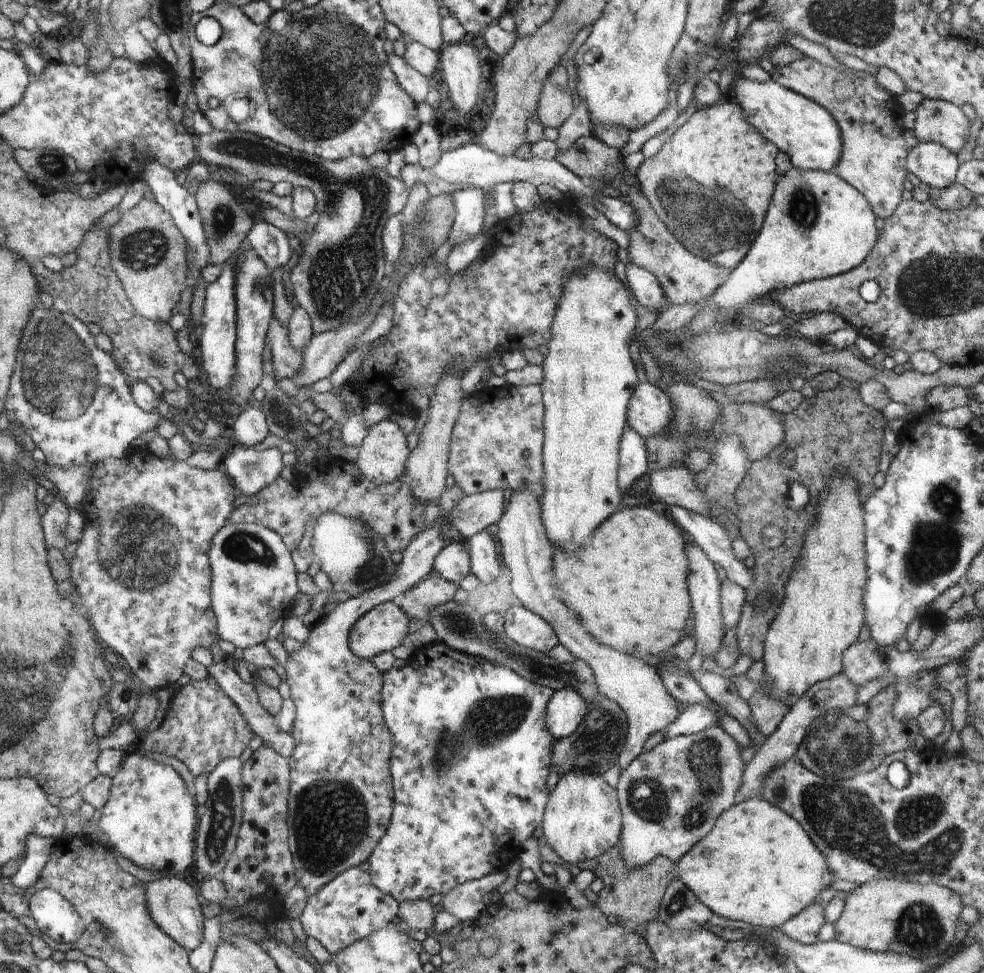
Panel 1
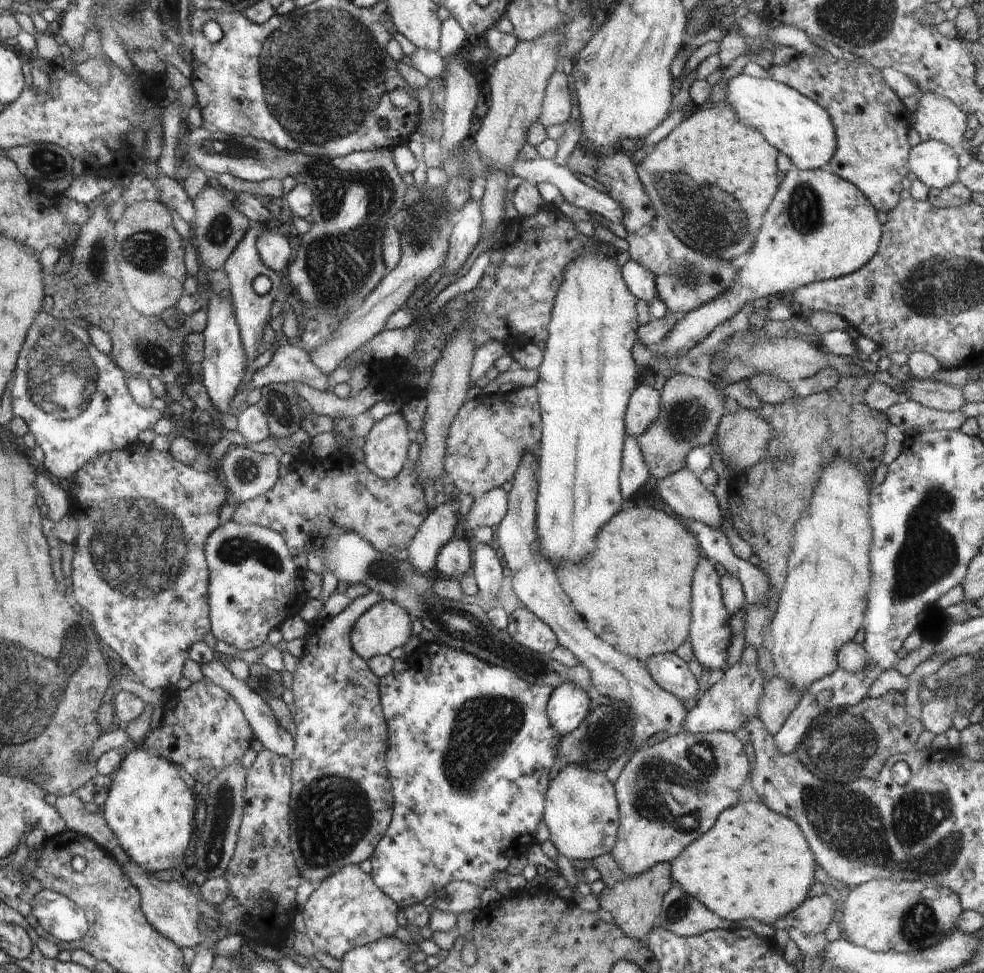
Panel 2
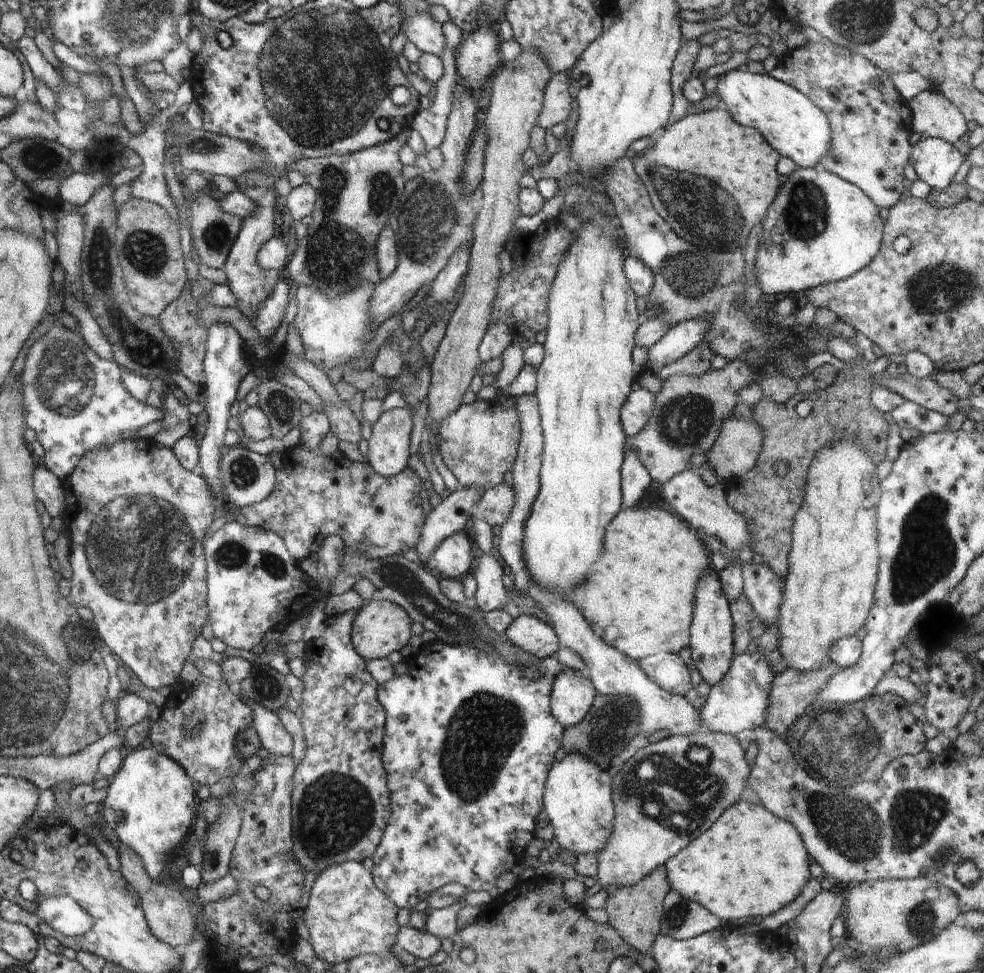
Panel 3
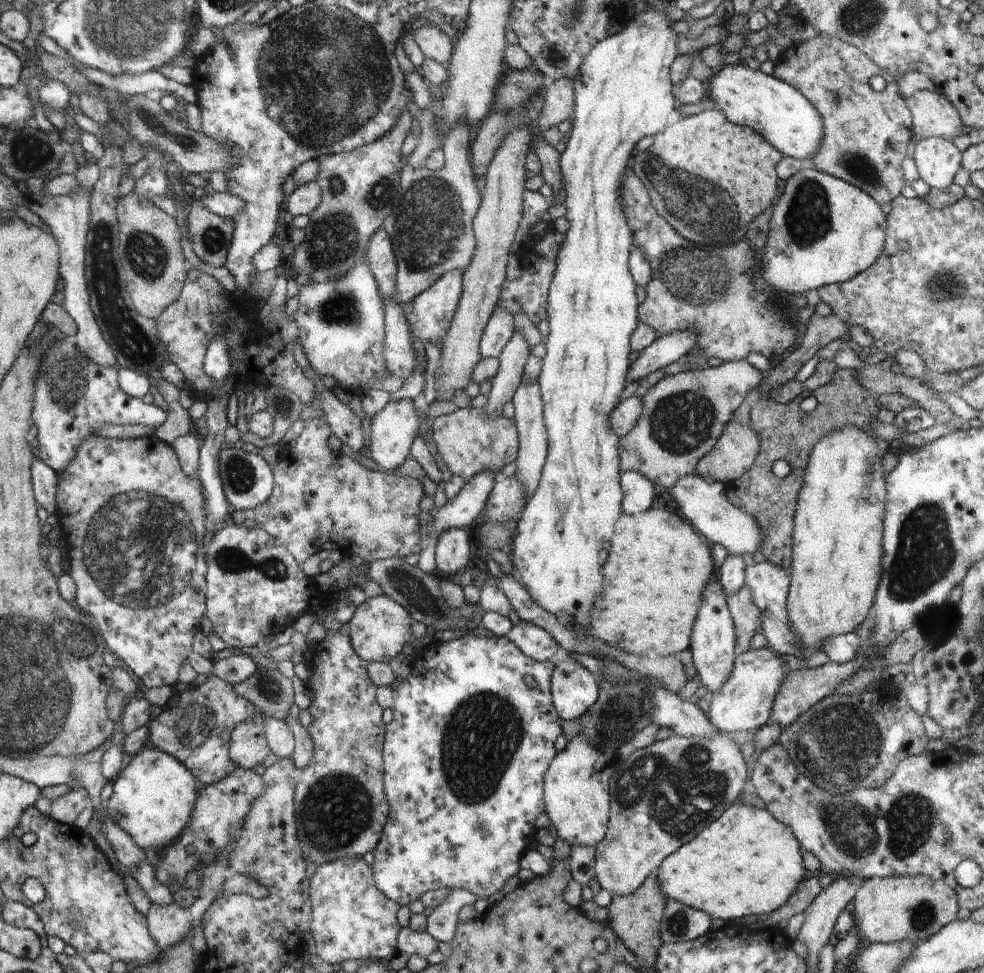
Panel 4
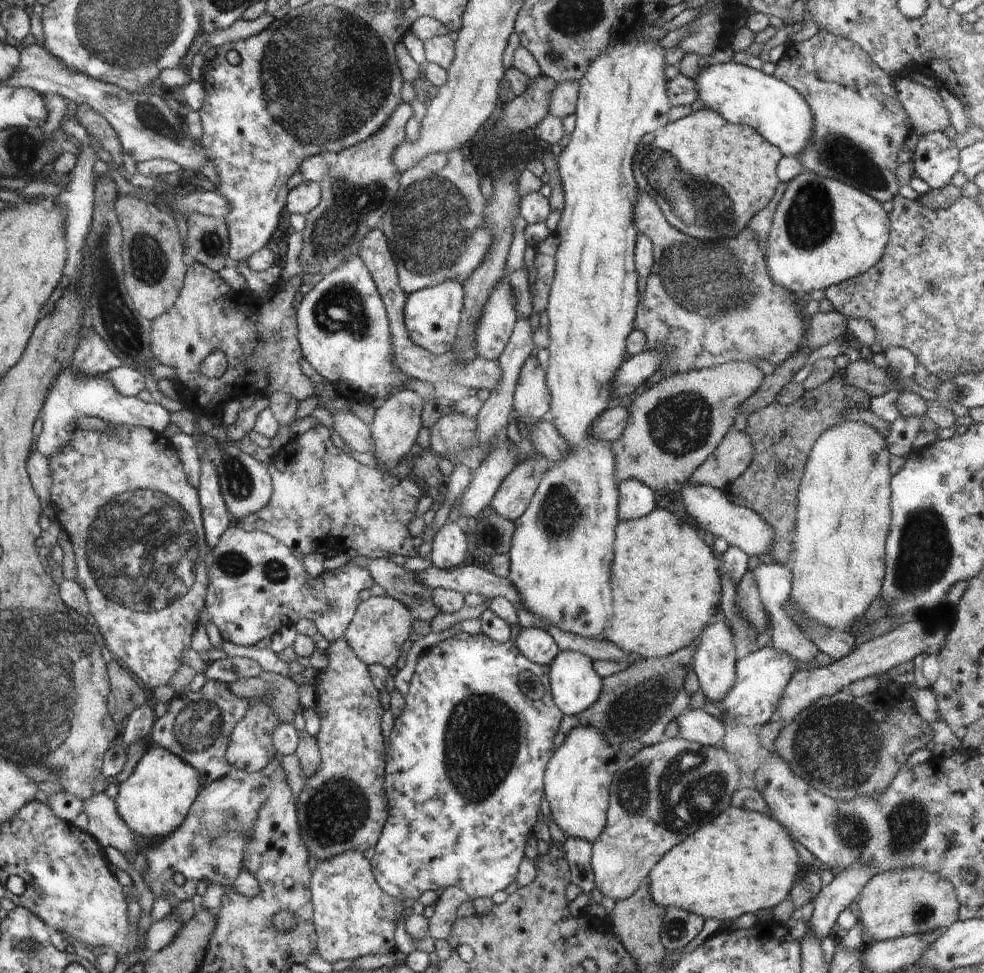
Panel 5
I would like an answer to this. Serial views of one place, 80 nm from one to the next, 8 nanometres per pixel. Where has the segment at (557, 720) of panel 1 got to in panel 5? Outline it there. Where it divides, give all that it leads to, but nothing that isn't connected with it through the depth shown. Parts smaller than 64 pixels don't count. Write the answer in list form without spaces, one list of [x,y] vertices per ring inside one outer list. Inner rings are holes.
[[[561,650],[550,664],[549,681],[550,690],[556,706],[564,715],[580,714],[599,699],[603,689],[600,677],[592,665],[593,660],[582,652]]]

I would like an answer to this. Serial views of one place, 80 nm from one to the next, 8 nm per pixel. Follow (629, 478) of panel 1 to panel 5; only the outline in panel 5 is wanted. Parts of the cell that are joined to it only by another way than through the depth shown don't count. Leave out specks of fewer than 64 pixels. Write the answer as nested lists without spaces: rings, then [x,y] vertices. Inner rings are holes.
[[[634,479],[619,484],[618,512],[625,521],[636,520],[650,514],[655,508],[654,491]]]

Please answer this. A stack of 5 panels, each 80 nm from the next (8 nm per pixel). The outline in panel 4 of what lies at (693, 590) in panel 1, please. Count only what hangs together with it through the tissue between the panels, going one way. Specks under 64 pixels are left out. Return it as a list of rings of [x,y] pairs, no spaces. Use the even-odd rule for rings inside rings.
[[[714,575],[705,590],[704,600],[698,609],[690,646],[692,660],[701,680],[700,684],[708,688],[709,695],[715,693],[732,674],[735,663],[735,638],[735,628],[727,605],[727,594],[717,579],[717,575]]]

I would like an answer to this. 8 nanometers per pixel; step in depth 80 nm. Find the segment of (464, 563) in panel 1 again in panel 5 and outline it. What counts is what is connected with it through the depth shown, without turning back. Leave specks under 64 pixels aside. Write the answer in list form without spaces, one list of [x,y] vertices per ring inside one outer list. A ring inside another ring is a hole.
[[[447,522],[433,537],[431,564],[439,569],[459,567],[466,558],[466,535],[457,523]]]

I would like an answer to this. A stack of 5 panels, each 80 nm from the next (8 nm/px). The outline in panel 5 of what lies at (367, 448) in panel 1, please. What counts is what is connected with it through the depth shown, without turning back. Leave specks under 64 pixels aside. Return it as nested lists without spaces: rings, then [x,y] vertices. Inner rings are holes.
[[[401,389],[390,395],[380,406],[375,410],[374,419],[369,429],[371,430],[372,438],[374,439],[375,452],[378,460],[385,463],[402,460],[411,452],[411,448],[416,444],[418,432],[422,428],[422,410],[423,399],[416,391],[410,389]]]

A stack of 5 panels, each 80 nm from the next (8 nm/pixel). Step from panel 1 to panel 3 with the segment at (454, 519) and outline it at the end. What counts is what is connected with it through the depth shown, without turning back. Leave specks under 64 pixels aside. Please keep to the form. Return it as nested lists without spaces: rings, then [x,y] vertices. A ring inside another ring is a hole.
[[[505,482],[489,488],[479,498],[476,514],[490,526],[502,526],[515,503],[515,490]]]

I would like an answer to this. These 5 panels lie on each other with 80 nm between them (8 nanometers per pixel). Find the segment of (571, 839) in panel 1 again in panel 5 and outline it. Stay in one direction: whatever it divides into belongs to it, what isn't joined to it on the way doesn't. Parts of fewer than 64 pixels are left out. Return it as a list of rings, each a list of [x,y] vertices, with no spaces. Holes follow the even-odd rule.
[[[590,726],[573,728],[566,734],[564,743],[555,749],[545,768],[543,790],[549,802],[553,819],[566,836],[580,837],[589,840],[591,844],[598,838],[606,826],[610,785],[615,772],[619,769],[618,761],[616,750],[612,748],[605,736],[602,736],[597,728],[590,728]]]

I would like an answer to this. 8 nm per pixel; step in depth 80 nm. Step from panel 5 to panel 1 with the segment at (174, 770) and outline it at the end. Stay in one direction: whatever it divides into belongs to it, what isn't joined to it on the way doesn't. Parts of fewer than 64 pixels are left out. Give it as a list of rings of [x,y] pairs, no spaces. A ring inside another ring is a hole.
[[[140,750],[126,755],[121,769],[112,780],[108,800],[101,808],[102,816],[94,820],[94,824],[108,835],[111,846],[142,868],[152,871],[154,868],[170,870],[174,874],[184,872],[192,864],[192,854],[195,854],[196,814],[194,810],[196,808],[182,778],[172,770],[172,766],[145,757]]]

